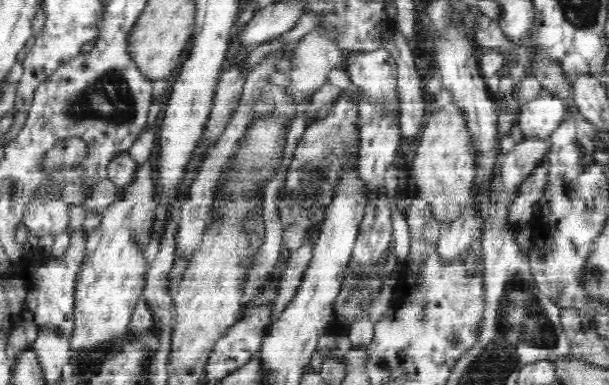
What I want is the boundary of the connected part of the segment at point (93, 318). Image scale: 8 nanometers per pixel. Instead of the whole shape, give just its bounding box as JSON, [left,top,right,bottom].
[69,160,154,352]

